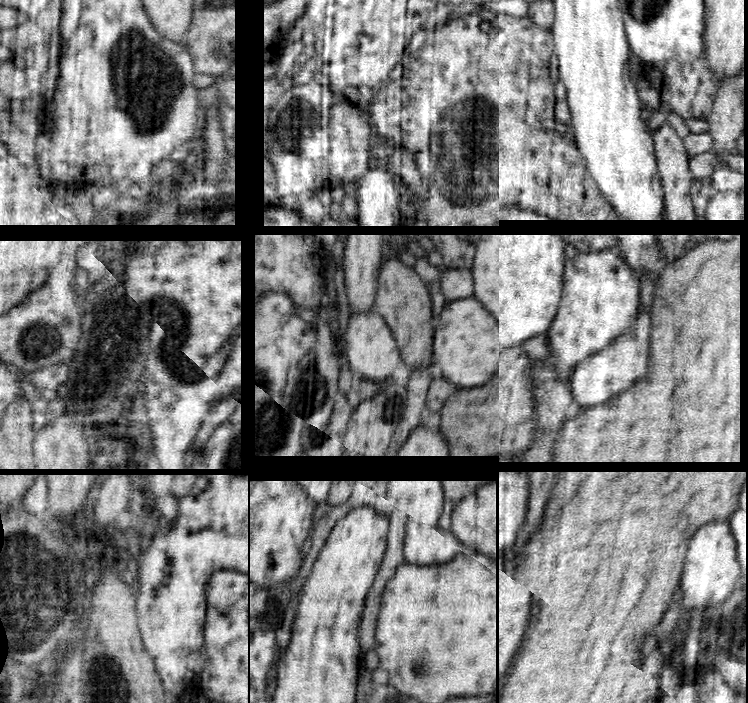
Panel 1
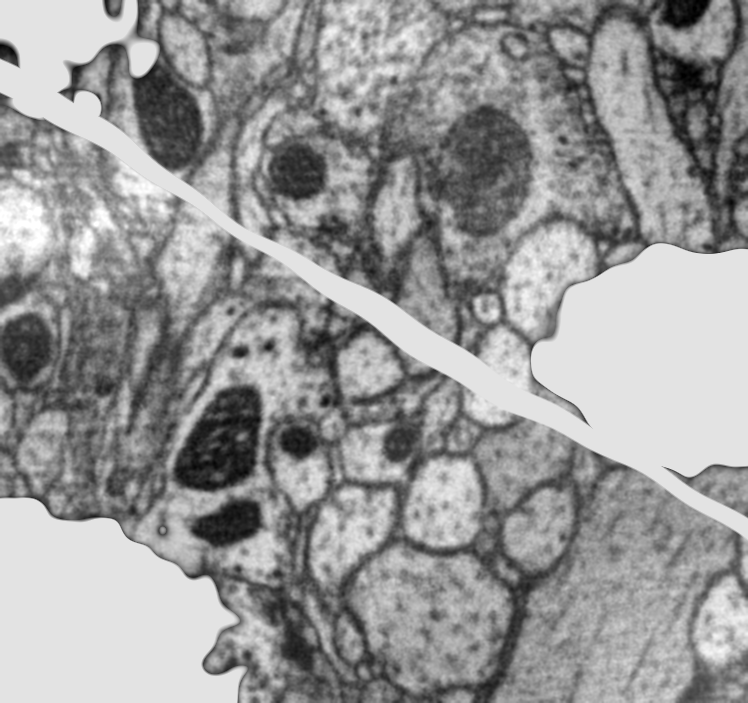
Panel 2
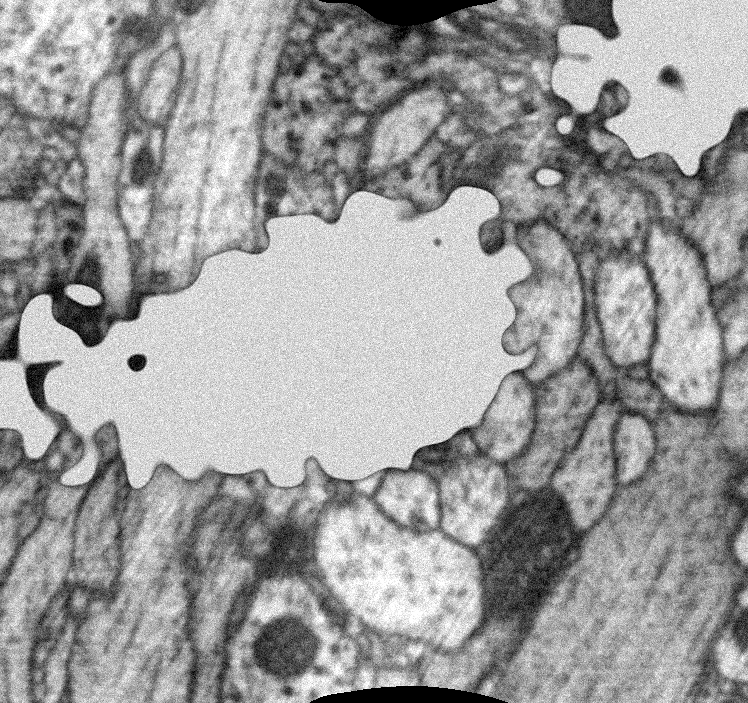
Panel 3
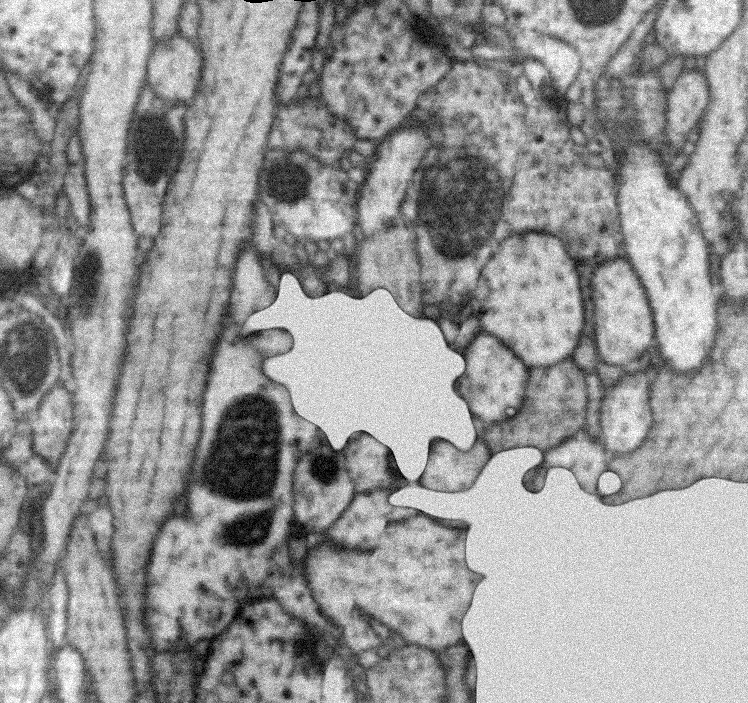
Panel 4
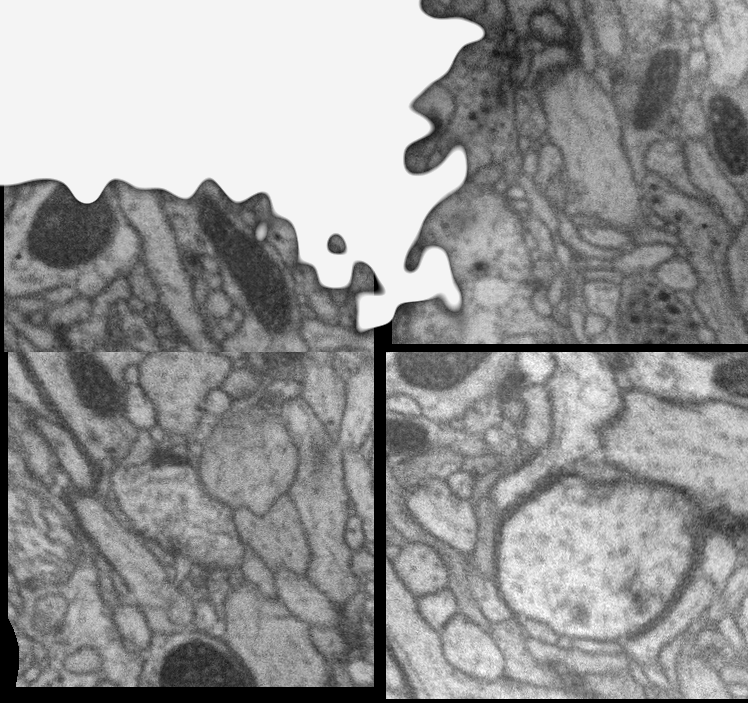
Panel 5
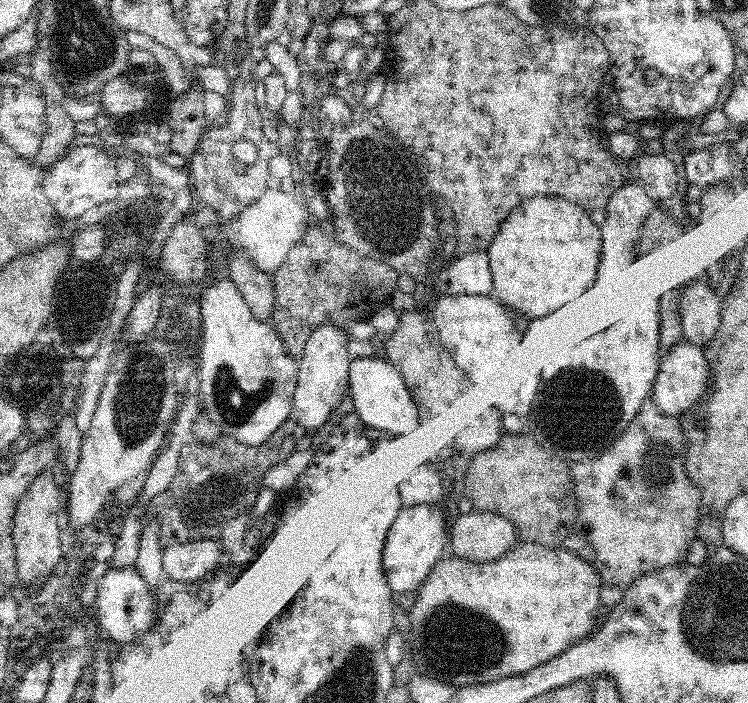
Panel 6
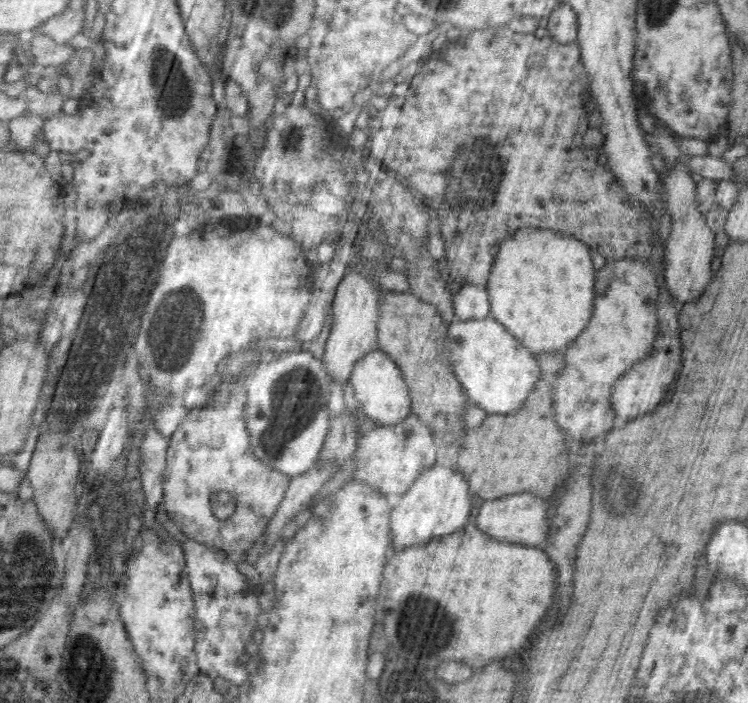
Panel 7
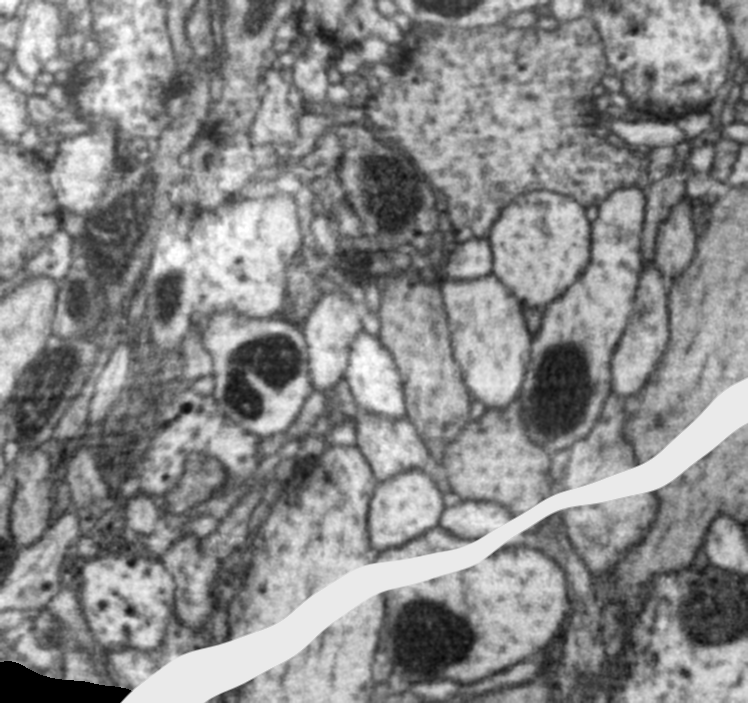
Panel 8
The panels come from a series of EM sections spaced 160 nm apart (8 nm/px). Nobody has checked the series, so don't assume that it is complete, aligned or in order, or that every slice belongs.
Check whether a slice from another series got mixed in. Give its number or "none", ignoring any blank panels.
5

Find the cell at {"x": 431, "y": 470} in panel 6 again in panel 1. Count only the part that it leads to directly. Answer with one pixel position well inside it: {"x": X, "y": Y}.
{"x": 372, "y": 428}

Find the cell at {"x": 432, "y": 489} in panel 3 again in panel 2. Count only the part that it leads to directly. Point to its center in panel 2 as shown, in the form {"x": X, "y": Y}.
{"x": 352, "y": 522}

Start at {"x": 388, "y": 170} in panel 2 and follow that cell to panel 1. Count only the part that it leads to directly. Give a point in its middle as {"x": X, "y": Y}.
{"x": 377, "y": 196}

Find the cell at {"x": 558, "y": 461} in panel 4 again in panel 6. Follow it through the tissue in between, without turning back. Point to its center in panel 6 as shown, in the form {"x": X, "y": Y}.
{"x": 473, "y": 538}

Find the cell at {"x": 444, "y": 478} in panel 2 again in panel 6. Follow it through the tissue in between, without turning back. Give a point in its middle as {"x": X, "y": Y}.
{"x": 419, "y": 537}

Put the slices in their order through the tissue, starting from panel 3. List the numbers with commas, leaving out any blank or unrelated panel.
3, 4, 2, 1, 7, 8, 6

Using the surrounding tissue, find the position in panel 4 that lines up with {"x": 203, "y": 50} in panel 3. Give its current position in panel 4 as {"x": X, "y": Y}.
{"x": 221, "y": 63}

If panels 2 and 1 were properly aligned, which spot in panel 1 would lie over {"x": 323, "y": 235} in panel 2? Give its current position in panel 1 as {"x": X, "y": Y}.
{"x": 320, "y": 204}

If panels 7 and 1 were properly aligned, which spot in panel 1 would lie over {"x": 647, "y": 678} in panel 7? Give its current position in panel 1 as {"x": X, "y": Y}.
{"x": 641, "y": 680}

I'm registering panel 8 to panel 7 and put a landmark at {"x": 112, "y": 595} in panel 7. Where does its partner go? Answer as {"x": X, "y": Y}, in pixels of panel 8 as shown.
{"x": 81, "y": 567}

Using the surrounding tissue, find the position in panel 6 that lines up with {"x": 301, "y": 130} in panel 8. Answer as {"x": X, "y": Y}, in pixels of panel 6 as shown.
{"x": 302, "y": 138}

